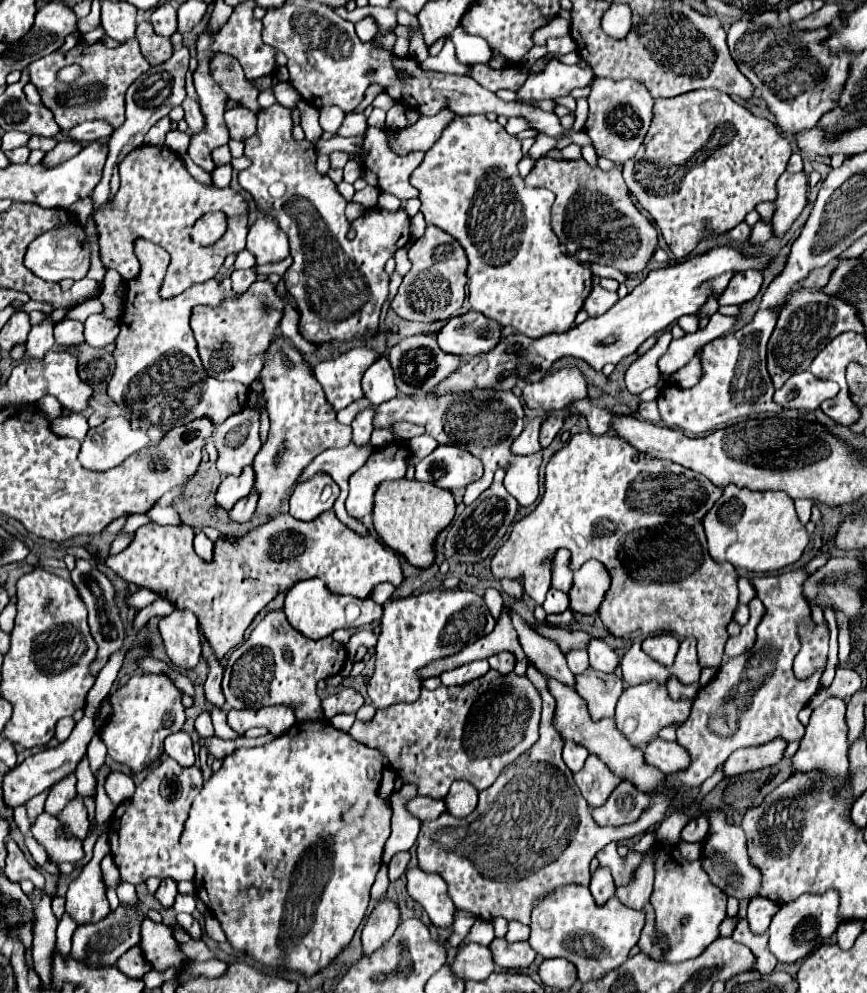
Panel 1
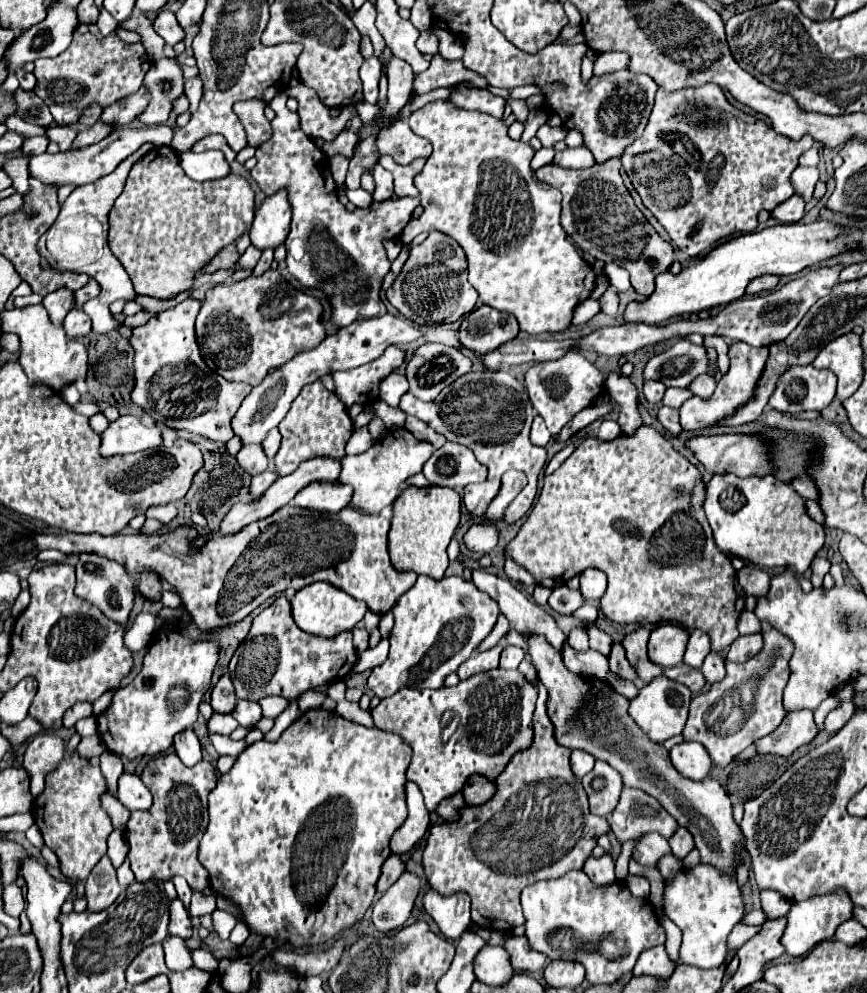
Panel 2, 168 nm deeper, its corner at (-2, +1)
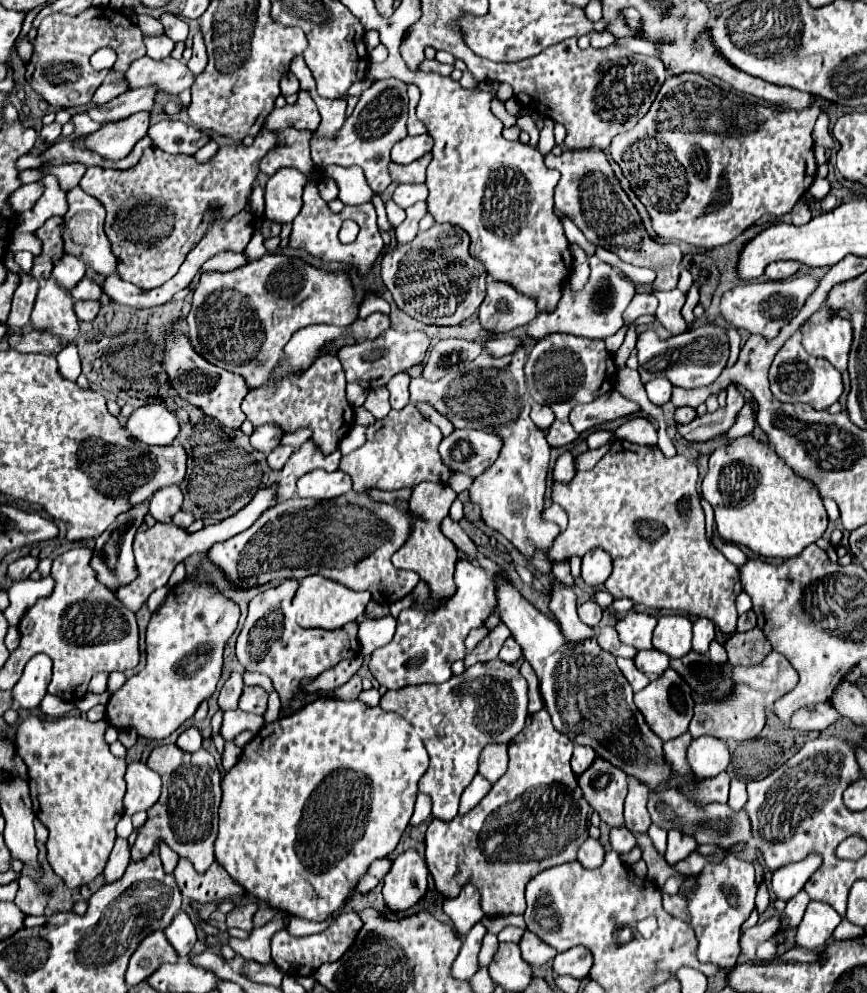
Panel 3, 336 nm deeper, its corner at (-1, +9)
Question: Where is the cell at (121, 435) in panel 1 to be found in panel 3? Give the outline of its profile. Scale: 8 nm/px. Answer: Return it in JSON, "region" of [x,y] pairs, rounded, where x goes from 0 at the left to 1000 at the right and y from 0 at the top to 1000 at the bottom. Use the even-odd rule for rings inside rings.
{"region":[[[186,406],[160,410],[149,422],[144,432],[170,448],[197,448],[206,438],[206,422]]]}

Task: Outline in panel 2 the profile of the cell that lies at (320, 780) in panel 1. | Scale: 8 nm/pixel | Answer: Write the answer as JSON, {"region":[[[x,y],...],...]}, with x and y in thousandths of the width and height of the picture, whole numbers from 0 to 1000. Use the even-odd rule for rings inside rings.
{"region":[[[360,714],[348,718],[325,740],[321,746],[298,746],[286,750],[268,770],[268,774],[251,782],[249,795],[240,801],[240,833],[235,837],[235,843],[231,845],[228,853],[228,865],[242,879],[242,893],[249,901],[261,903],[270,911],[279,915],[279,927],[286,932],[288,940],[315,944],[334,950],[341,954],[362,953],[385,946],[390,940],[404,936],[411,932],[422,915],[429,911],[431,899],[434,899],[434,887],[438,883],[438,873],[450,861],[450,843],[454,837],[468,827],[468,809],[466,809],[466,776],[471,772],[473,764],[473,752],[452,738],[438,736],[438,734],[424,734],[420,730],[411,730],[397,722],[392,722],[385,716],[376,714]]]}

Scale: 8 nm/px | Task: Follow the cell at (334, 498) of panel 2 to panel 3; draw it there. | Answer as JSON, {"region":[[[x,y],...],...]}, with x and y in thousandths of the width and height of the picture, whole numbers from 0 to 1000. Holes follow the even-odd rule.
{"region":[[[363,472],[363,474],[352,476],[343,486],[345,501],[356,501],[356,503],[366,503],[366,505],[386,503],[403,494],[405,494],[405,480],[391,472],[384,476]]]}

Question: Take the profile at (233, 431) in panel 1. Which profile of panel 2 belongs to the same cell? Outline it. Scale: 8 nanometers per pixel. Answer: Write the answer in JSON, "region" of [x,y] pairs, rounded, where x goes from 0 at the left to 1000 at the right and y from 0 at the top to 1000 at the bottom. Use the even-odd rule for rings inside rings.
{"region":[[[450,315],[436,317],[434,321],[411,321],[411,325],[404,325],[401,329],[383,333],[364,351],[341,358],[337,364],[321,370],[316,378],[309,378],[300,388],[295,388],[288,394],[288,398],[281,402],[277,412],[272,414],[272,418],[268,422],[268,434],[272,440],[277,440],[279,450],[291,448],[291,446],[302,446],[307,442],[309,434],[316,432],[330,420],[334,406],[341,402],[341,398],[346,396],[346,392],[351,388],[364,384],[367,380],[371,380],[376,376],[406,372],[406,370],[427,366],[434,360],[438,360],[443,355],[443,351],[450,347],[468,347],[484,339],[491,339],[491,343],[496,343],[496,337],[498,337],[498,333],[478,331],[466,321],[459,321]]]}

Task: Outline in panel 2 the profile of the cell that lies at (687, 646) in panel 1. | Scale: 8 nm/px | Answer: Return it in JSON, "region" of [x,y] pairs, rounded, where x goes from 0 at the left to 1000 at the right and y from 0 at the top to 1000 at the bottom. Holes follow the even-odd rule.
{"region":[[[805,633],[798,635],[794,652],[791,652],[791,658],[789,658],[789,668],[796,670],[796,672],[807,674],[817,658],[819,658],[819,644],[817,644],[817,639],[812,635],[805,635]]]}

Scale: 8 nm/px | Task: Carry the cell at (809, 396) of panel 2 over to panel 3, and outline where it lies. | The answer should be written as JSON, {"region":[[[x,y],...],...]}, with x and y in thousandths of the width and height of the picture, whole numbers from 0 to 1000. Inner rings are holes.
{"region":[[[922,335],[915,337],[894,358],[887,370],[887,386],[889,386],[889,396],[894,402],[903,406],[931,406],[945,414],[958,410],[972,396],[970,376],[954,362],[931,358],[931,353],[924,347]]]}

